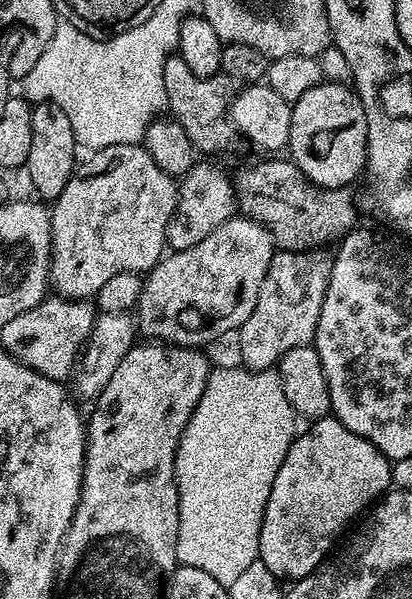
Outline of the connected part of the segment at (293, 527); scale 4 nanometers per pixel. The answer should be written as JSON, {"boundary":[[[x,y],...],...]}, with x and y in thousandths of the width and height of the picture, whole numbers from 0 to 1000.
{"boundary":[[[808,694],[765,698],[745,711],[752,713],[735,725],[731,720],[716,730],[714,740],[699,748],[699,761],[689,761],[689,775],[680,775],[680,788],[670,788],[670,801],[660,808],[660,821],[650,828],[650,841],[636,863],[626,930],[677,968],[735,965],[779,938],[789,938],[823,903],[820,890],[850,870],[857,873],[951,811],[949,766],[930,761],[913,741],[903,741],[883,728],[864,728],[864,721],[835,715],[830,703]]]}

